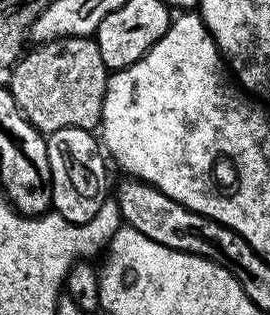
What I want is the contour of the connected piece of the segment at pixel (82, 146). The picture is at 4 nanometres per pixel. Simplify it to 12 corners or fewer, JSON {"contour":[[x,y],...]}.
{"contour":[[85,129],[46,136],[51,206],[89,221],[107,191],[105,155]]}

